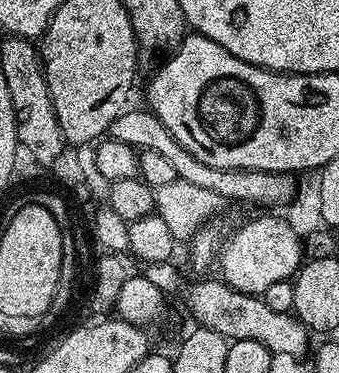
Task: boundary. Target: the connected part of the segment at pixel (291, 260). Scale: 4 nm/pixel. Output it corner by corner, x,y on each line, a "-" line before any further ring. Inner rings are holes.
266,212
263,218
254,218
246,222
230,239
223,241
216,258
216,270
219,270
223,282
242,293
262,295
271,284
293,279
304,261
304,242
292,230
285,217
273,218

